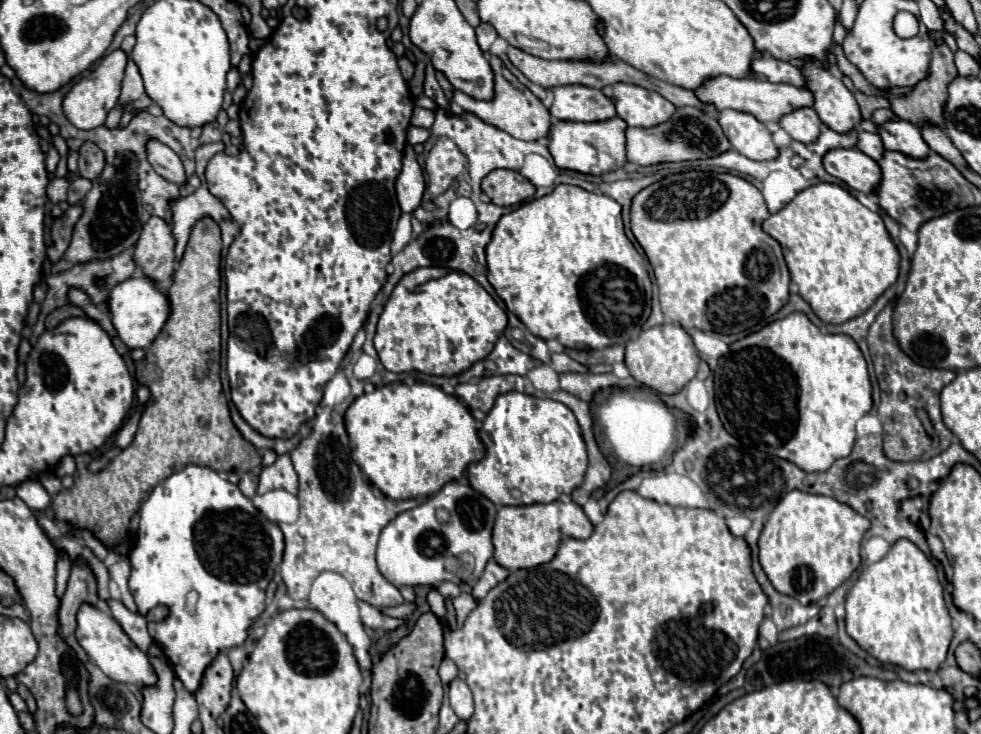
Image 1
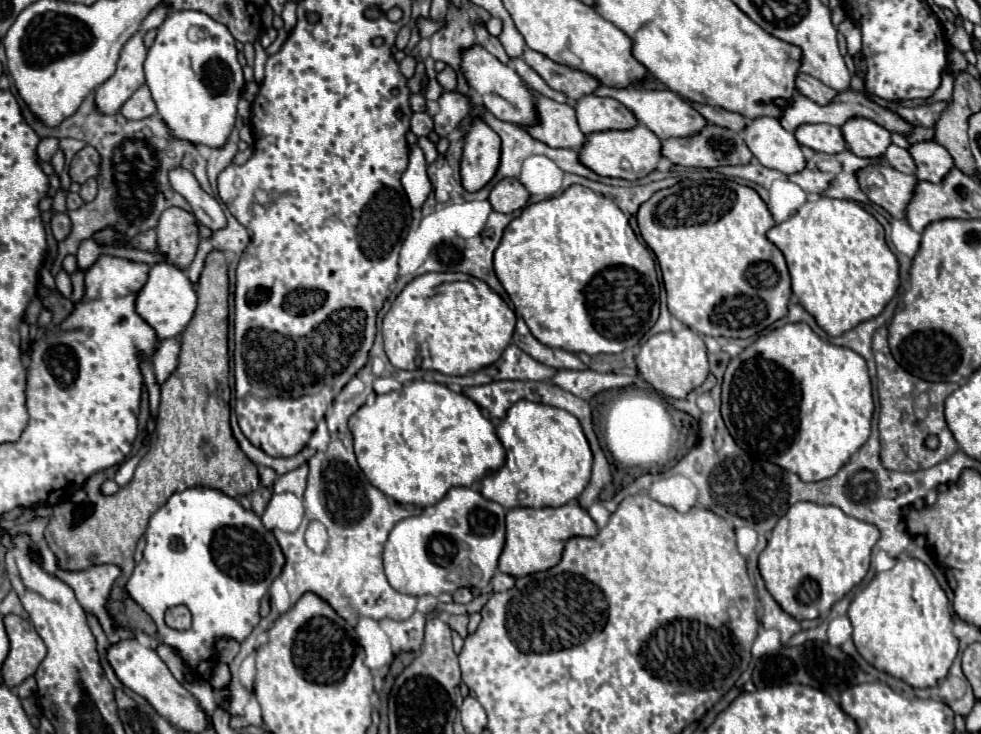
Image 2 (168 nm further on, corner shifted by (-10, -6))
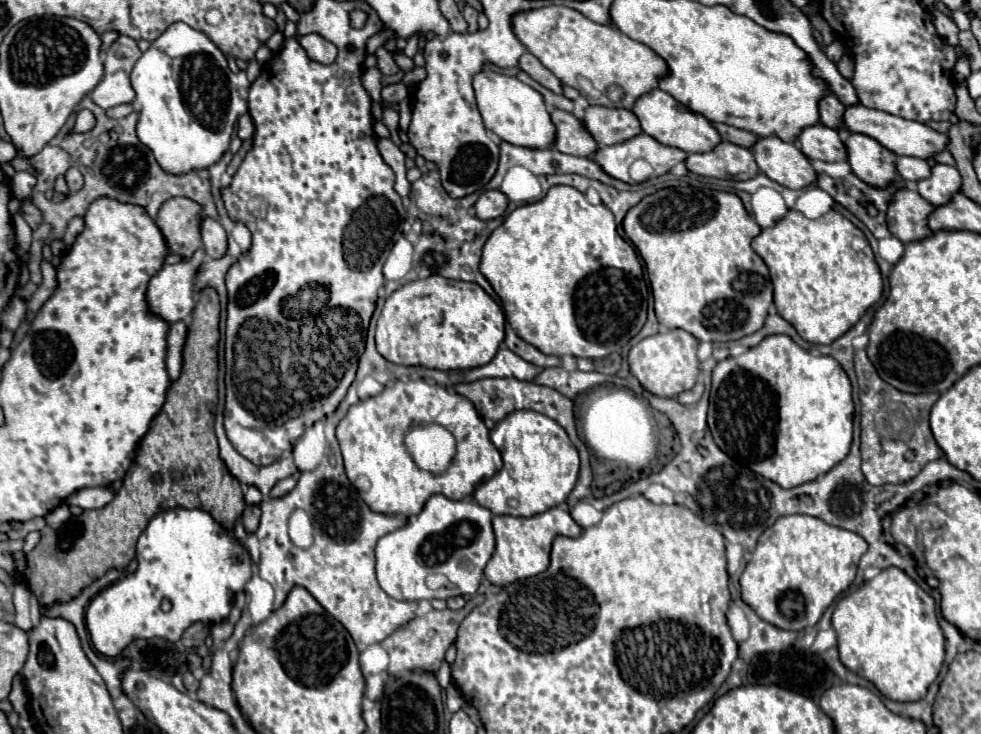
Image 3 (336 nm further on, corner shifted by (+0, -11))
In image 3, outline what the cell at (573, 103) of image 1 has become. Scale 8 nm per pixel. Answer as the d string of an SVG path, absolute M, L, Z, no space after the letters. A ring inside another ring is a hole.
M602 105L586 107L582 125L600 147L622 143L642 133L640 123L632 111L616 109L616 107L602 107Z

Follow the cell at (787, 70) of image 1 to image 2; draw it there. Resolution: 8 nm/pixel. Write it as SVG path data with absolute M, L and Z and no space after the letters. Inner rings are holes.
M800 72L798 78L796 78L796 86L798 86L798 92L802 92L806 98L818 102L820 106L830 104L830 102L834 100L834 96L838 94L836 90L828 88L826 84L822 84L822 82L818 82L816 78L812 78L812 76L808 76L808 74L802 74L802 72Z

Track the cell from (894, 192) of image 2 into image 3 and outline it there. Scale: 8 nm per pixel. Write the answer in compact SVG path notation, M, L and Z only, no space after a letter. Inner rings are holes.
M902 187L892 195L888 203L888 231L902 243L924 239L926 235L930 235L930 229L926 227L926 217L932 209L934 205L922 199L914 189Z

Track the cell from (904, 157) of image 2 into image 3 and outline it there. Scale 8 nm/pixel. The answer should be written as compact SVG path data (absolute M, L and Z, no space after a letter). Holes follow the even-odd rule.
M901 156L896 159L896 171L898 175L908 181L910 185L920 181L920 179L926 179L931 174L931 167L926 162L926 160L916 158Z

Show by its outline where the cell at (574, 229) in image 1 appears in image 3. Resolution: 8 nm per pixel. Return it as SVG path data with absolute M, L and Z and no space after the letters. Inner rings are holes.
M556 185L542 201L516 207L486 241L480 271L500 297L512 329L546 355L606 357L620 351L646 323L648 287L634 247L618 235L608 207L590 205L584 193L568 185Z

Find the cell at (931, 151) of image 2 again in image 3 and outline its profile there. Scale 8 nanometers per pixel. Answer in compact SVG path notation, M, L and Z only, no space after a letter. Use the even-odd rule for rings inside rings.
M936 163L932 165L932 175L926 179L920 179L916 183L916 189L932 205L944 205L952 199L954 193L960 191L960 185L962 185L962 179L956 167Z

